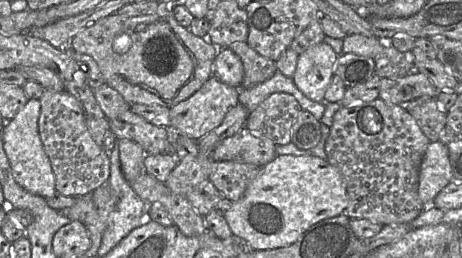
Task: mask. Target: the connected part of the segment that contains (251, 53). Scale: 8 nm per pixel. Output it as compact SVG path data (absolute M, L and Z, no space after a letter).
M236 42L229 48L240 57L244 66L241 88L251 88L277 72L276 62L260 55L247 42Z

